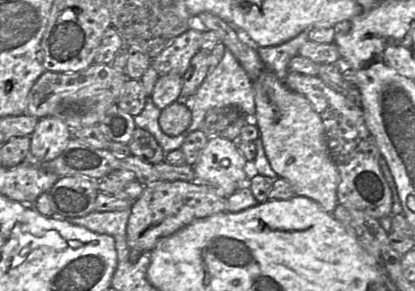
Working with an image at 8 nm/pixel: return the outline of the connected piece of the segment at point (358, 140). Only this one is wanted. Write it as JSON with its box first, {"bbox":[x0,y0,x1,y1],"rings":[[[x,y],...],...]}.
{"bbox":[283,72,392,220],"rings":[[[289,72],[283,83],[304,95],[322,119],[329,153],[340,175],[338,203],[363,211],[377,220],[392,215],[392,192],[379,165],[381,153],[366,125],[361,106],[326,85],[318,76]]]}

